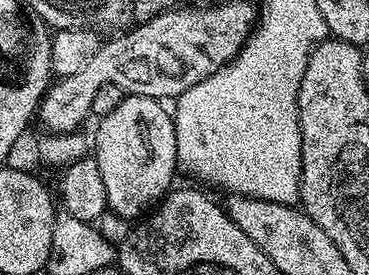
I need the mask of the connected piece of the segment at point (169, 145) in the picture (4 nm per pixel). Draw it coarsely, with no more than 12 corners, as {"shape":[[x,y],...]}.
{"shape":[[123,96],[92,151],[107,208],[129,221],[170,191],[173,116]]}

